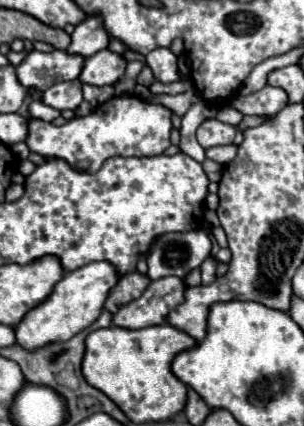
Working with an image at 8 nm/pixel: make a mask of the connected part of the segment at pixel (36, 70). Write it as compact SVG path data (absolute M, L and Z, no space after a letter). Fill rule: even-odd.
M31 51L21 65L17 65L17 79L25 89L45 91L61 81L77 79L83 67L83 57L69 55L65 51L41 53Z

